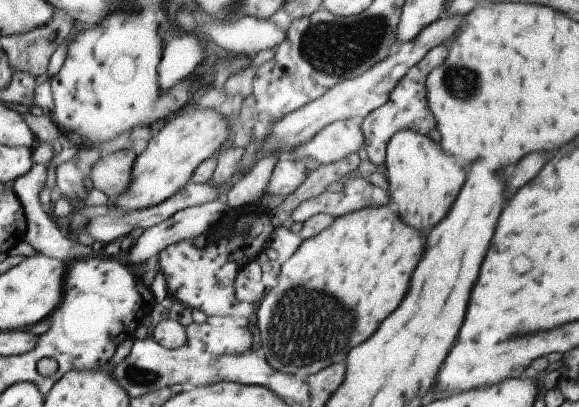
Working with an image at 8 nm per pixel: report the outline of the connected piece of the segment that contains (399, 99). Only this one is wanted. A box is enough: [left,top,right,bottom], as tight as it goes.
[360,43,449,160]

